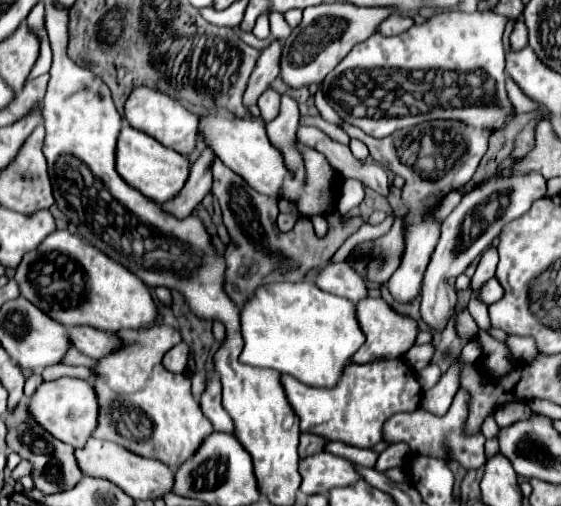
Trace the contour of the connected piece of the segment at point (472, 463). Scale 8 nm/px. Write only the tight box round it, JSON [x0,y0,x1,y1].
[384,389,486,471]

